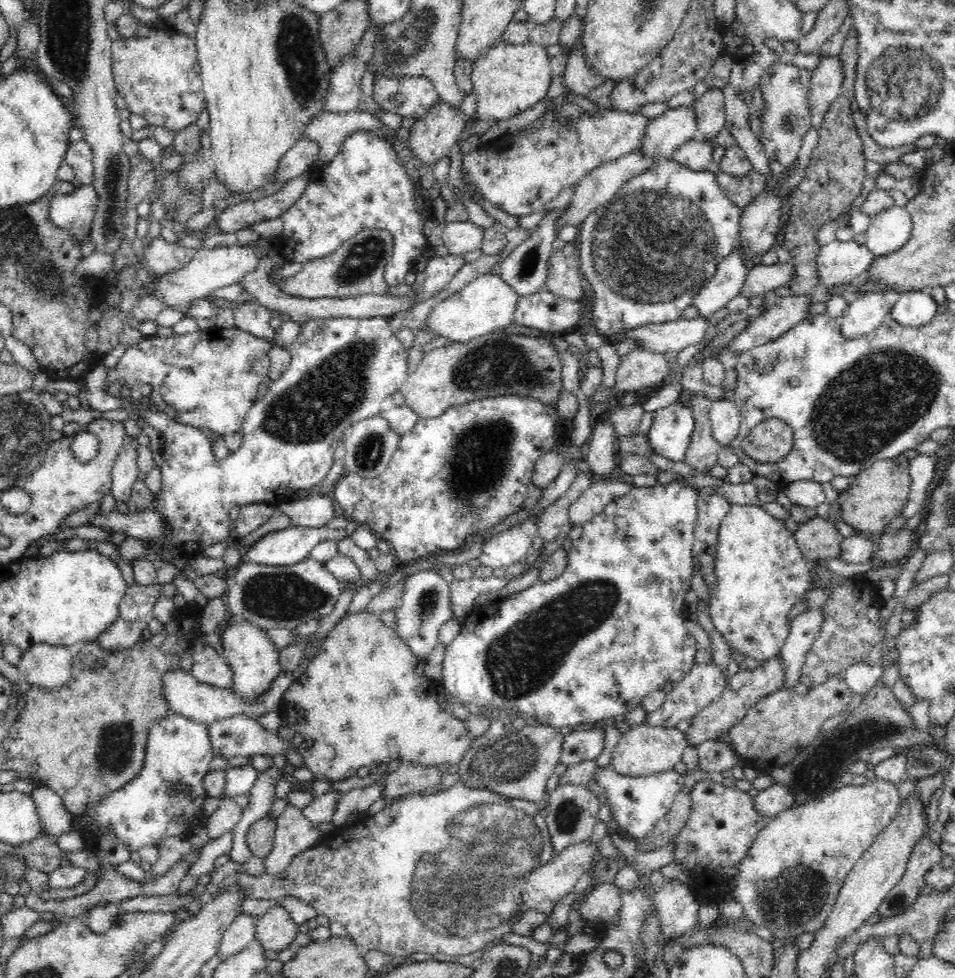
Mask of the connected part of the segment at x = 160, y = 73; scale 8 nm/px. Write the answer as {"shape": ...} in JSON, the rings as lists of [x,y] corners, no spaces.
{"shape":[[[151,28],[146,37],[120,37],[112,43],[112,72],[117,92],[124,97],[128,109],[141,116],[148,126],[166,127],[172,131],[184,130],[197,122],[200,114],[207,108],[200,65],[197,62],[195,39],[187,34],[156,30]]]}

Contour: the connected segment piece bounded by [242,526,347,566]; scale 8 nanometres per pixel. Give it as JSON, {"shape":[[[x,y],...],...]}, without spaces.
{"shape":[[[292,526],[284,530],[269,532],[259,538],[243,555],[245,561],[270,566],[284,566],[302,562],[320,541],[346,537],[344,529],[332,530]]]}

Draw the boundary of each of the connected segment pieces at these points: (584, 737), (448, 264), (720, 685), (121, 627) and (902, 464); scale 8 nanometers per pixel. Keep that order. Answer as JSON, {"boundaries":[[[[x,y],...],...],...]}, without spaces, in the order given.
{"boundaries":[[[[591,729],[564,735],[559,762],[569,767],[585,760],[594,760],[604,750],[605,732]]],[[[448,254],[448,256],[431,257],[427,262],[424,272],[426,278],[419,287],[418,304],[428,300],[440,292],[454,278],[454,275],[464,264],[467,259],[464,255]]],[[[696,664],[688,674],[673,683],[672,690],[666,693],[665,701],[654,711],[648,712],[645,725],[652,727],[675,728],[679,722],[691,721],[698,712],[706,712],[708,707],[720,698],[727,685],[728,676],[722,674],[718,665]]],[[[147,618],[144,620],[128,621],[118,619],[112,622],[106,632],[102,632],[95,642],[106,651],[124,651],[132,648],[148,629]]],[[[904,455],[876,460],[872,466],[853,476],[852,484],[839,492],[842,520],[854,531],[882,535],[883,530],[898,517],[908,500],[912,479],[909,475],[909,459]]]]}

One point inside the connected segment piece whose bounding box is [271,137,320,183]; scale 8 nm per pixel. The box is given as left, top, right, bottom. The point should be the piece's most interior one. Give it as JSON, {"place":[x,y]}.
{"place":[300,159]}

